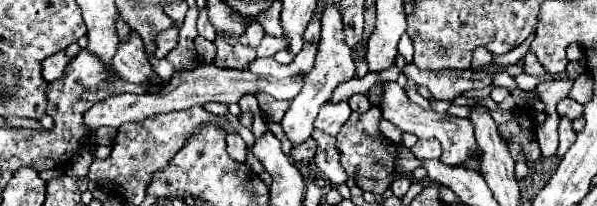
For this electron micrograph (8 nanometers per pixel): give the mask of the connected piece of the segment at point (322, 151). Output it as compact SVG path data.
M314 131L312 139L316 141L316 155L314 155L314 163L318 167L318 171L334 185L340 187L346 183L348 173L342 169L340 165L340 155L336 149L336 139L326 135L324 131Z

